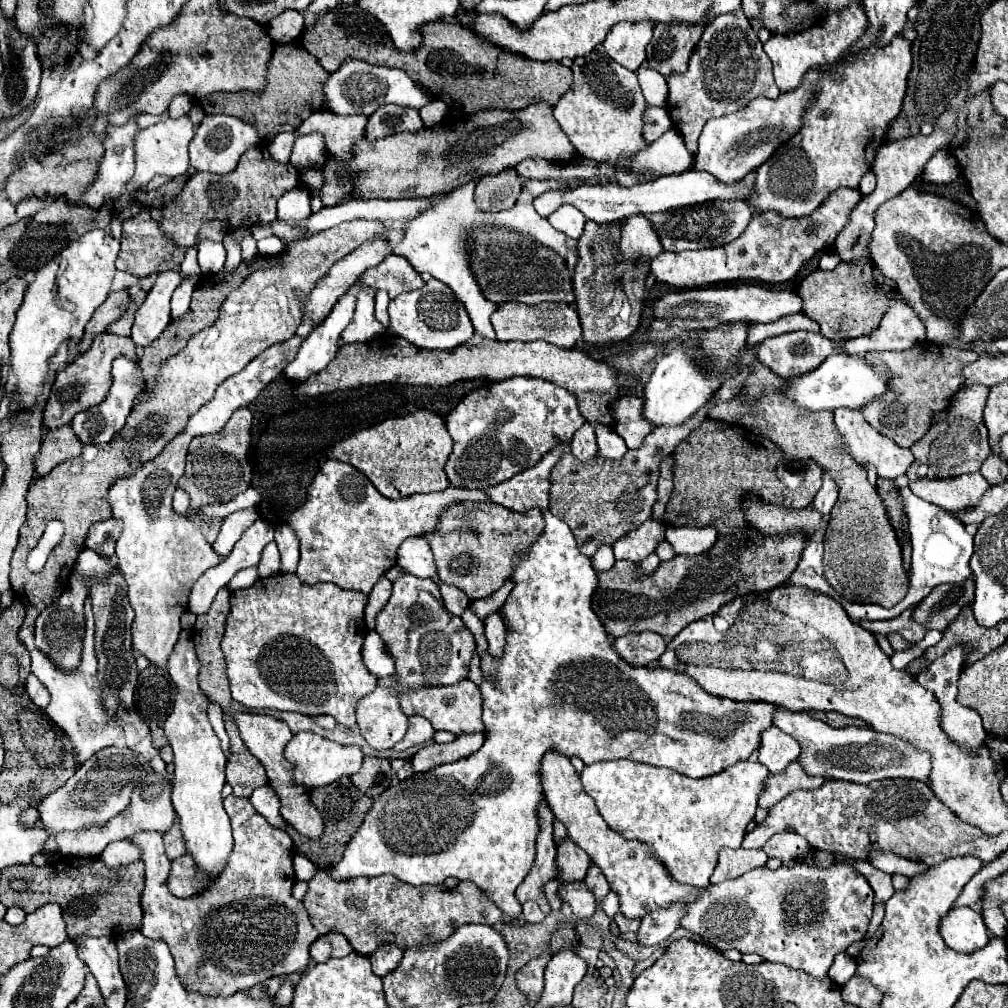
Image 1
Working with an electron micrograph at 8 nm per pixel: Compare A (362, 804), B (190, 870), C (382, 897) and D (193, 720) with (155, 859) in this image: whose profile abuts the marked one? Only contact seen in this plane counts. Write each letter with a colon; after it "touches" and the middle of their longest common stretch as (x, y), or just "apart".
A: touches (291, 840)
B: touches (178, 896)
C: touches (309, 917)
D: touches (232, 837)

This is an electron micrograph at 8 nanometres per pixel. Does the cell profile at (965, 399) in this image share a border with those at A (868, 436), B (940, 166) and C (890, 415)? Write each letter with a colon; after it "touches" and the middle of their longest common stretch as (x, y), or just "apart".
A: touches (912, 460)
B: apart
C: touches (921, 436)

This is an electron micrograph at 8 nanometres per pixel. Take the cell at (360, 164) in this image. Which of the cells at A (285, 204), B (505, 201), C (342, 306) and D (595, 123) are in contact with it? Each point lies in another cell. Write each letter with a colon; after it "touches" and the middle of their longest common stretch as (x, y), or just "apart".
A: touches (307, 191)
B: touches (494, 174)
C: apart
D: touches (564, 131)

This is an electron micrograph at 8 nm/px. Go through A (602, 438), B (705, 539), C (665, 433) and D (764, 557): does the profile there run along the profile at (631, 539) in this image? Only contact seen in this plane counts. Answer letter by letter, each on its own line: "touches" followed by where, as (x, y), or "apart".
A: apart
B: touches (664, 532)
C: touches (630, 531)
D: touches (629, 560)

